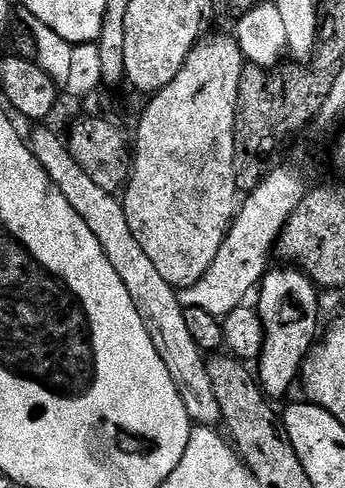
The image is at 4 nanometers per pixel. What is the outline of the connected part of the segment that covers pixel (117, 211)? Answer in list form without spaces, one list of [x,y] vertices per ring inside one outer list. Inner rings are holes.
[[[46,124],[39,125],[35,129],[38,131],[32,136],[29,135],[30,150],[44,168],[44,172],[48,172],[52,184],[56,184],[56,188],[60,188],[64,200],[68,200],[68,204],[72,204],[72,208],[76,208],[76,212],[80,212],[80,220],[84,220],[84,224],[88,224],[92,236],[96,236],[96,240],[100,240],[100,248],[104,248],[104,256],[108,256],[108,264],[112,264],[112,268],[116,268],[116,276],[120,276],[120,280],[124,280],[124,288],[128,288],[128,296],[132,296],[132,304],[136,304],[136,312],[140,312],[140,320],[144,320],[144,328],[148,328],[148,336],[152,336],[152,344],[156,344],[156,352],[160,352],[160,360],[164,360],[164,368],[168,368],[168,376],[172,376],[172,384],[176,384],[176,392],[180,392],[180,400],[184,400],[184,408],[188,408],[191,423],[199,426],[217,427],[221,423],[222,413],[220,412],[220,403],[216,401],[216,392],[212,392],[212,376],[208,376],[206,367],[208,358],[192,340],[191,333],[188,332],[187,322],[184,321],[184,309],[177,300],[178,290],[172,284],[168,284],[164,280],[164,276],[160,276],[160,271],[154,267],[152,260],[148,260],[144,248],[140,248],[140,244],[136,244],[136,240],[130,235],[128,216],[124,212],[121,201],[115,195],[104,192],[104,188],[97,186],[88,177],[88,172],[84,172],[84,168],[80,168],[80,164],[76,164],[67,139],[63,135],[61,138],[56,131],[49,130],[48,127],[49,125]]]

